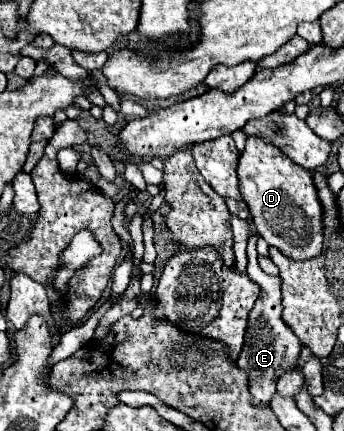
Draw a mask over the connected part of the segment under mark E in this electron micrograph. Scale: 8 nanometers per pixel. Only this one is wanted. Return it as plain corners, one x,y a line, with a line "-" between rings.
254,233
247,244
247,274
253,282
261,286
261,296
255,302
251,314
249,314
249,324
247,324
247,336
245,336
245,346
237,358
237,366
243,368
249,374
249,386
253,394
253,404
255,406
265,406
269,404
271,396
275,394
275,382
279,374
287,368
293,368
301,350
299,338
283,324
281,318
281,280
275,276
267,276
259,264
257,264
256,243
258,236

